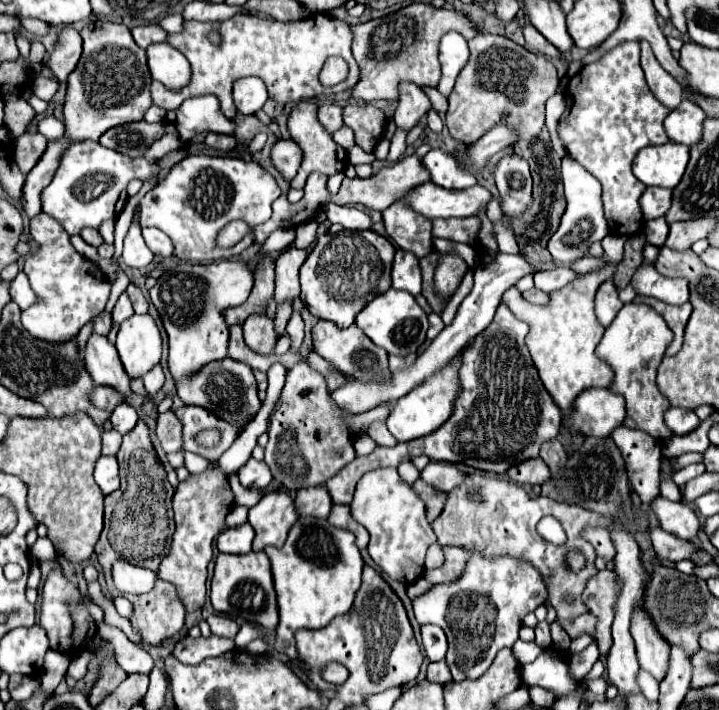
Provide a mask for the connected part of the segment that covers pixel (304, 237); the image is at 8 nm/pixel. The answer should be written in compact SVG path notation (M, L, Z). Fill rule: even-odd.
M310 221L306 225L298 225L296 227L296 241L294 241L294 245L296 247L308 247L316 239L316 229L318 229L316 221Z

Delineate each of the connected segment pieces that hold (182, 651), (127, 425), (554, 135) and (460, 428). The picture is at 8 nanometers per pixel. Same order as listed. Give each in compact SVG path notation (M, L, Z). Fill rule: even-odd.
M184 637L182 641L176 643L174 647L174 657L181 663L197 665L208 657L218 657L224 655L226 651L234 649L234 639L222 639L222 637Z
M122 403L122 405L118 405L118 407L112 411L110 421L112 421L114 429L124 435L124 433L128 433L130 429L134 429L134 425L136 425L136 421L138 421L138 415L136 415L136 409L134 409L132 405Z
M558 91L546 103L546 127L550 131L550 141L552 141L552 147L558 153L558 157L566 157L566 149L558 137L558 119L562 117L564 109L566 109L566 101L564 101L564 95Z
M500 303L490 327L486 327L460 355L462 365L458 369L458 377L462 391L458 401L454 401L454 413L446 425L426 437L418 437L418 441L406 441L394 447L376 447L370 455L356 457L338 475L326 481L332 501L350 505L356 483L364 473L378 467L398 467L404 459L410 461L422 453L432 461L462 463L498 475L506 473L512 465L538 457L540 445L558 437L562 413L546 393L546 387L538 377L538 369L534 369L534 361L524 343L528 331L530 327L524 321L518 321L510 309Z

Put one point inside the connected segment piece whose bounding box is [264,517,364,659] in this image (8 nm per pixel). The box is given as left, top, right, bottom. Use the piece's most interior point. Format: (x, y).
(317, 575)

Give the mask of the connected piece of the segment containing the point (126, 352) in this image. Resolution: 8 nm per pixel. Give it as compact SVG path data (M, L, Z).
M150 313L132 315L118 329L116 349L130 377L142 377L160 363L162 337Z

